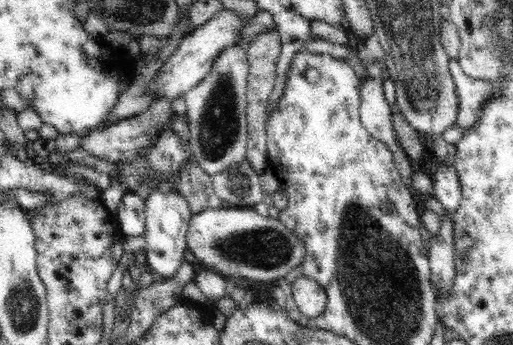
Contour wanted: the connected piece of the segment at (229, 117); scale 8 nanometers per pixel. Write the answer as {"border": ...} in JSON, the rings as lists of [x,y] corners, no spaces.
{"border":[[[238,45],[225,47],[213,61],[211,71],[185,96],[187,118],[193,155],[201,169],[210,176],[246,159],[248,121],[246,118],[246,89],[248,85],[246,50]]]}

